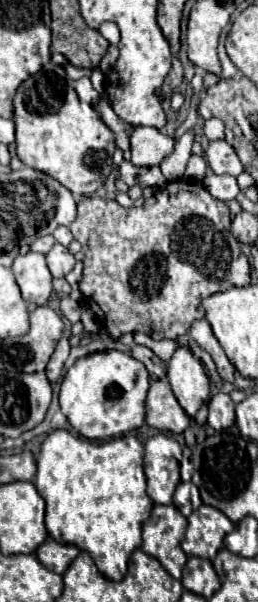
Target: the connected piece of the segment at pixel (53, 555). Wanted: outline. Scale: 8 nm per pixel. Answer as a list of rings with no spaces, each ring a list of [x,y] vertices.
[[[49,538],[47,542],[43,542],[43,546],[39,546],[35,556],[51,572],[63,574],[69,568],[69,564],[79,556],[79,548],[71,544],[59,544]]]

